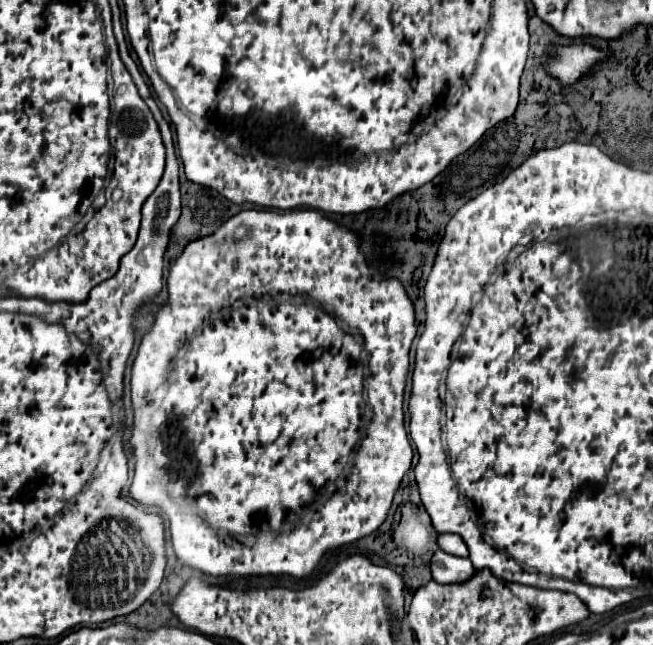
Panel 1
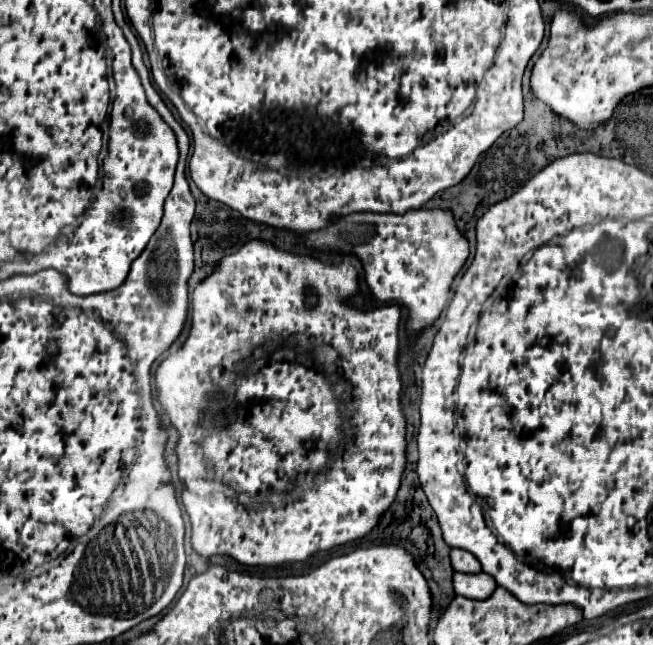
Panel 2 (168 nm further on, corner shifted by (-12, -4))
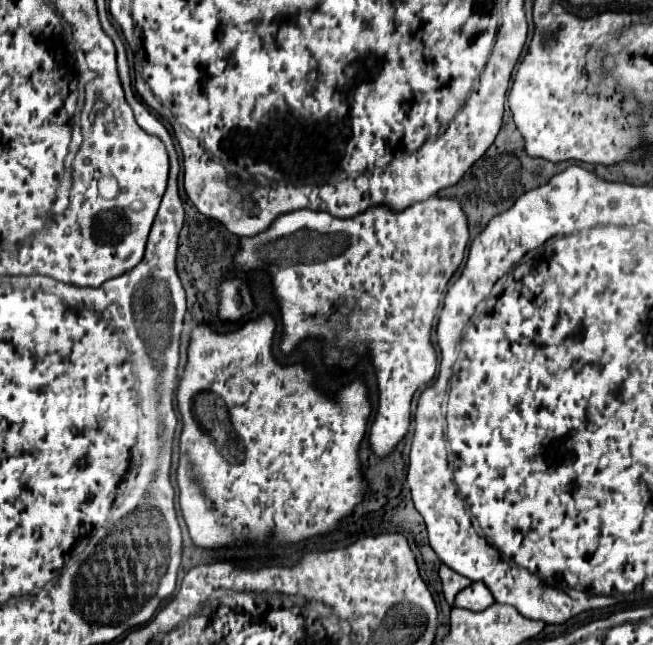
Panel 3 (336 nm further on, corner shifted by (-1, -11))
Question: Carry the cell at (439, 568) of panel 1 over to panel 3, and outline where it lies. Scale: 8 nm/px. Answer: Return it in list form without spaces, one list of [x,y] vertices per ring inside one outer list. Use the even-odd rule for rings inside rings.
[[[473,582],[469,588],[461,590],[457,596],[455,596],[455,606],[457,608],[467,608],[467,610],[473,610],[473,612],[479,612],[479,610],[485,610],[487,606],[491,606],[495,600],[489,592],[489,588],[481,582]]]

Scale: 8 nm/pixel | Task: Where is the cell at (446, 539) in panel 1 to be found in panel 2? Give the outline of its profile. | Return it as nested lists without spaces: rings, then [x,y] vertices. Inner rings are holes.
[[[452,549],[450,559],[452,559],[454,571],[460,571],[460,573],[480,573],[482,571],[476,557],[472,553],[462,551],[462,549]]]

